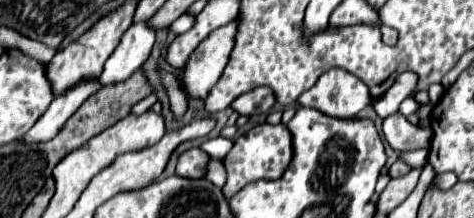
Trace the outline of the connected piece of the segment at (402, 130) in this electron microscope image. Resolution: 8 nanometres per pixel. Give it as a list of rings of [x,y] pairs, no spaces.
[[[395,113],[383,121],[383,135],[395,151],[415,151],[427,149],[433,133],[429,126],[411,125],[401,113]]]

